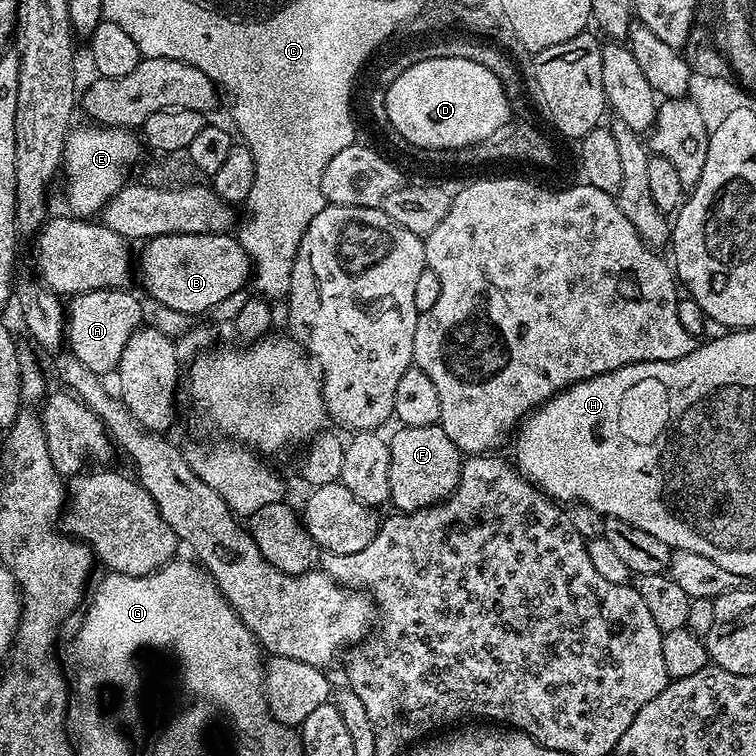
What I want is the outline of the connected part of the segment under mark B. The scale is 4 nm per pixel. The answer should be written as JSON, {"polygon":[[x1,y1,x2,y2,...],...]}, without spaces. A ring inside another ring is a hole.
{"polygon":[[211,232,210,234,166,234,165,236,156,236,153,240,147,241,143,245,144,253,139,253,138,256,138,280,144,283,144,288,153,296,153,301,156,304,166,306,170,310,178,310,184,312,189,318,196,318,199,312,208,312,211,308,220,308,226,298,230,298,235,292,244,292,246,286,244,283,249,283,250,277,253,275,254,269,252,261,248,259,246,250,241,246,239,239,235,235,225,234,223,232]]}

